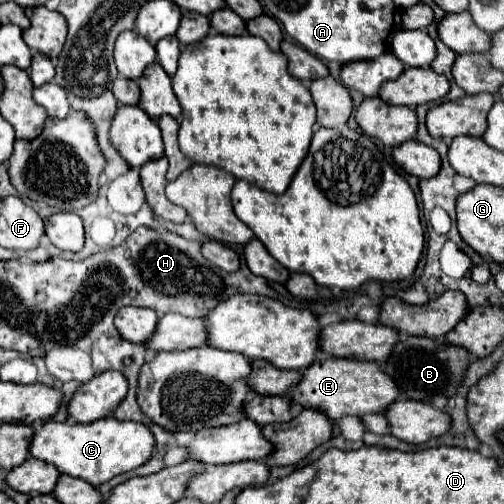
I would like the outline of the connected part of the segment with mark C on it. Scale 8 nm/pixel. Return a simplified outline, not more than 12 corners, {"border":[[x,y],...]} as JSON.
{"border":[[45,421],[29,455],[97,487],[153,455],[145,425]]}

